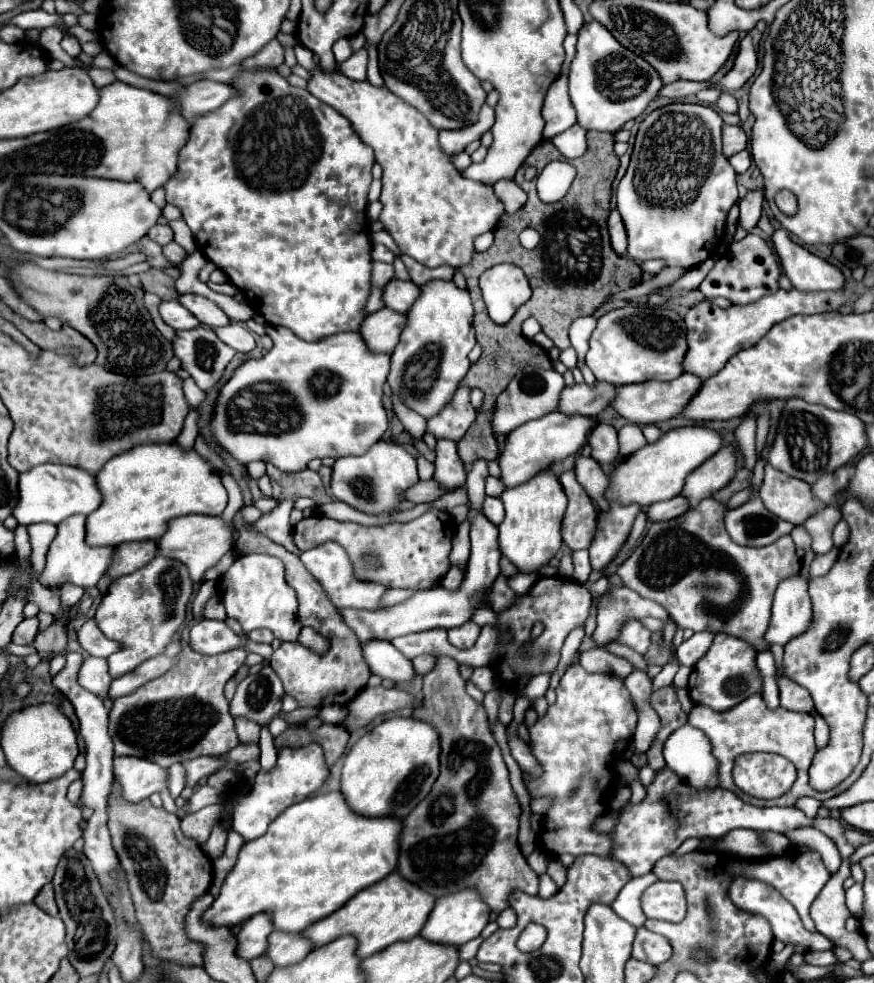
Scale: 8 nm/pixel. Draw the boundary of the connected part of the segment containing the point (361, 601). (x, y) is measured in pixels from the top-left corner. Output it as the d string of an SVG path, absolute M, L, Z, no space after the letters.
M333 541L323 543L323 545L315 547L315 549L303 551L301 561L311 571L311 575L315 579L319 579L319 583L323 585L323 589L327 591L327 595L333 601L335 607L339 607L339 609L341 607L353 607L353 609L369 609L369 611L371 609L383 609L381 599L383 599L387 587L371 583L371 581L361 581L359 577L355 577L353 565L351 565L345 549L341 549L341 545L337 545Z

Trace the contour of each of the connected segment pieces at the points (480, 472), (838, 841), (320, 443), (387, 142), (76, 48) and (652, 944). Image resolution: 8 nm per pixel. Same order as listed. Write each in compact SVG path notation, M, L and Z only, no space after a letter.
M479 459L473 463L471 471L467 473L467 493L469 493L469 501L473 501L473 507L469 509L469 515L467 515L467 523L473 521L473 517L481 511L481 505L483 505L483 499L485 499L485 479L489 475L489 469L487 469L487 461L485 459Z
M817 816L814 819L813 827L825 833L825 835L834 841L843 859L847 859L847 857L855 851L855 849L853 849L853 845L849 845L849 843L847 843L844 837L844 827L839 820L831 817L822 818Z
M265 323L265 329L269 331L269 337L273 339L273 347L261 357L261 359L249 359L245 361L241 367L237 367L237 371L233 373L233 377L225 383L225 387L221 389L221 395L217 399L217 407L215 407L215 417L211 421L211 427L213 427L213 435L215 435L215 441L225 447L239 463L247 465L251 461L265 461L265 463L273 463L275 467L279 467L281 471L303 471L307 467L307 463L311 459L323 459L323 457L333 457L333 459L339 459L339 457L345 457L345 455L361 455L361 453L367 453L381 437L383 433L387 431L387 413L385 413L385 407L381 403L383 399L383 385L385 385L385 379L389 375L389 353L373 353L359 331L349 331L349 333L339 333L335 337L327 337L323 341L313 341L313 343L307 343L299 337L295 337L289 329L285 327L273 327L273 325L267 325Z
M317 71L317 73L311 73L307 91L315 95L317 99L321 99L323 103L337 109L341 115L345 115L351 121L353 131L359 135L359 139L375 151L375 161L383 167L383 177L381 177L383 211L379 221L393 235L401 253L413 257L425 267L451 265L459 269L467 265L475 251L473 239L481 233L493 231L499 217L505 213L501 201L497 201L497 197L493 195L493 187L479 181L465 179L453 167L451 159L441 151L437 143L439 131L427 121L425 115L421 115L417 109L413 109L409 103L405 103L397 95L393 95L387 87L373 87L369 85L369 81L353 81L339 71L331 75Z
M65 35L65 37L63 37L61 47L63 47L63 51L65 51L67 55L71 55L71 57L77 57L77 55L81 53L81 45L79 45L79 41L77 41L75 37L71 37L71 35Z
M643 927L637 929L637 937L633 943L633 955L631 957L645 961L649 965L661 965L661 963L669 961L671 955L673 955L673 949L663 935L651 933Z

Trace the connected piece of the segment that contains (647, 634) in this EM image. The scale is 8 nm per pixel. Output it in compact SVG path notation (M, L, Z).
M627 621L621 631L621 637L617 639L617 643L635 649L641 655L645 655L645 651L649 649L649 641L651 641L651 631L641 621Z

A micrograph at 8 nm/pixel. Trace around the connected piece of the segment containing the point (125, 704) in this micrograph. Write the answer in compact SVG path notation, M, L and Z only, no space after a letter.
M181 641L181 645L183 645L181 661L177 663L175 669L171 669L159 679L153 679L141 685L131 695L125 695L113 701L113 709L109 713L109 735L113 735L115 757L141 757L161 767L169 767L173 763L183 763L183 761L189 761L201 755L221 755L239 745L223 687L237 673L237 669L245 663L247 651L231 649L229 653L205 657L205 655L191 651L185 641Z

